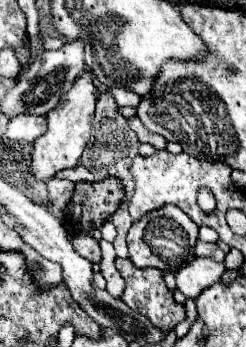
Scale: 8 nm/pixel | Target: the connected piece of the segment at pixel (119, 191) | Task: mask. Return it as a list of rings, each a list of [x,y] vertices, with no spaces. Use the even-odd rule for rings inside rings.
[[[106,178],[102,182],[78,182],[74,186],[72,204],[82,206],[84,222],[90,222],[92,228],[100,228],[124,198],[124,188],[120,180]]]

